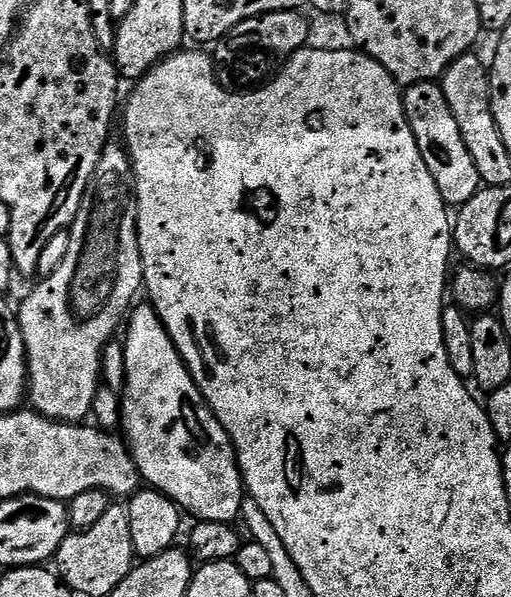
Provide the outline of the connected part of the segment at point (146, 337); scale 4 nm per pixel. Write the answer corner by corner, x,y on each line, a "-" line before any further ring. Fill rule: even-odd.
150,304
138,306
130,311
125,322
127,339
123,342
121,385
121,434
131,451
131,459
139,469
140,479
148,487
172,498
180,511
187,513
188,510
192,514
192,519
234,523
242,515
245,501
243,474
239,470
239,459
235,457
235,445
187,371
155,307

